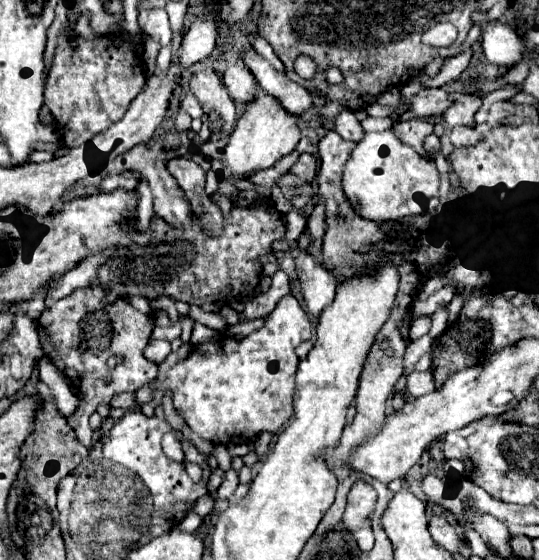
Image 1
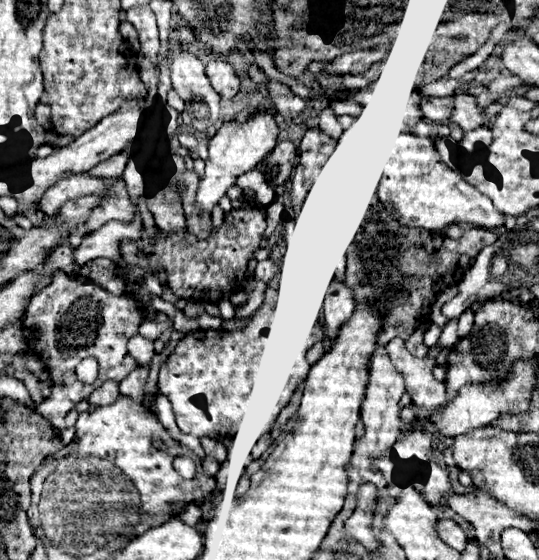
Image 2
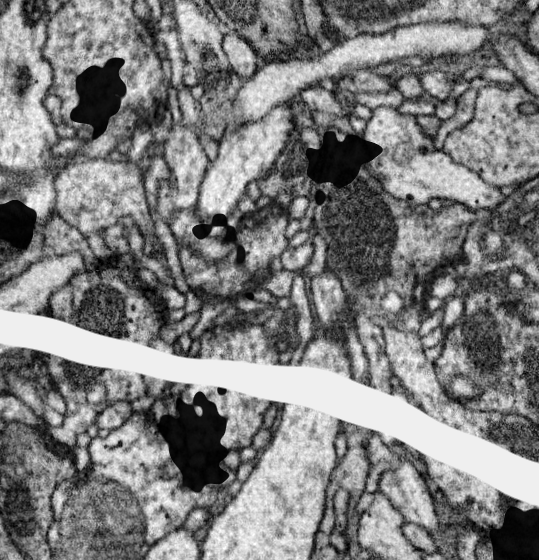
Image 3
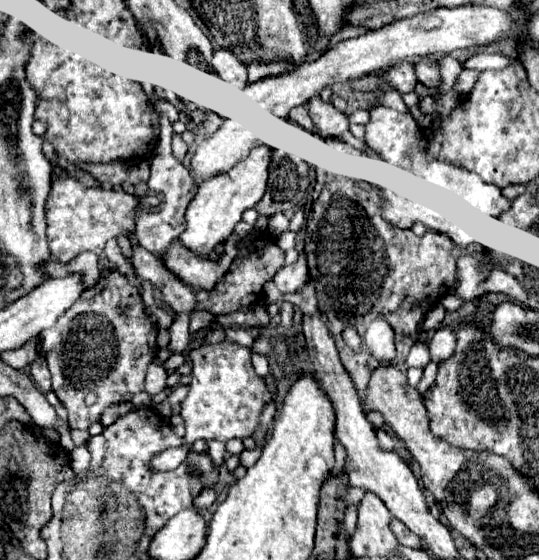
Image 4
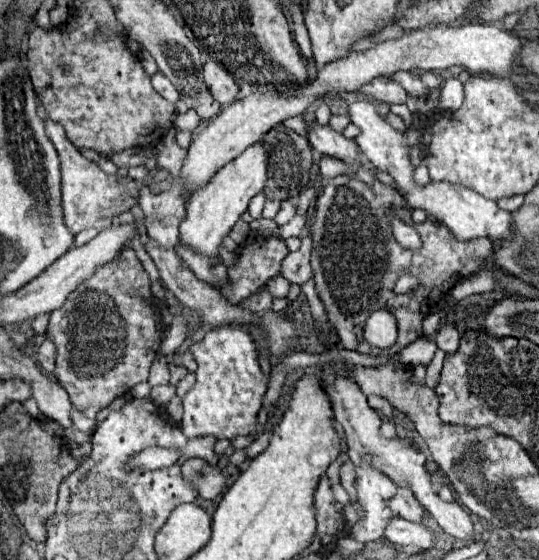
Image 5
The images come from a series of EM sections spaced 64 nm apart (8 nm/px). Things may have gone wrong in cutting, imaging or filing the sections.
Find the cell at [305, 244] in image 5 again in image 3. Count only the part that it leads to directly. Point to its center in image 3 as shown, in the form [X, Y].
[294, 259]

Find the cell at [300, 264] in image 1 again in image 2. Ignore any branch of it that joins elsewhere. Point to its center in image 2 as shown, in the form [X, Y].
[338, 304]

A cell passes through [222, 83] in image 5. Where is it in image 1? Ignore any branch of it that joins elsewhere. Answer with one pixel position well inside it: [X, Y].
[239, 80]

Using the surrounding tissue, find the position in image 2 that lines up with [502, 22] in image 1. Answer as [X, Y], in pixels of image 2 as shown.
[521, 30]

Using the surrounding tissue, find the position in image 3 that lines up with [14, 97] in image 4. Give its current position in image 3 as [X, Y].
[23, 75]

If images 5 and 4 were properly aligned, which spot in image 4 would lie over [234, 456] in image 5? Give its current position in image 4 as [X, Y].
[233, 459]

